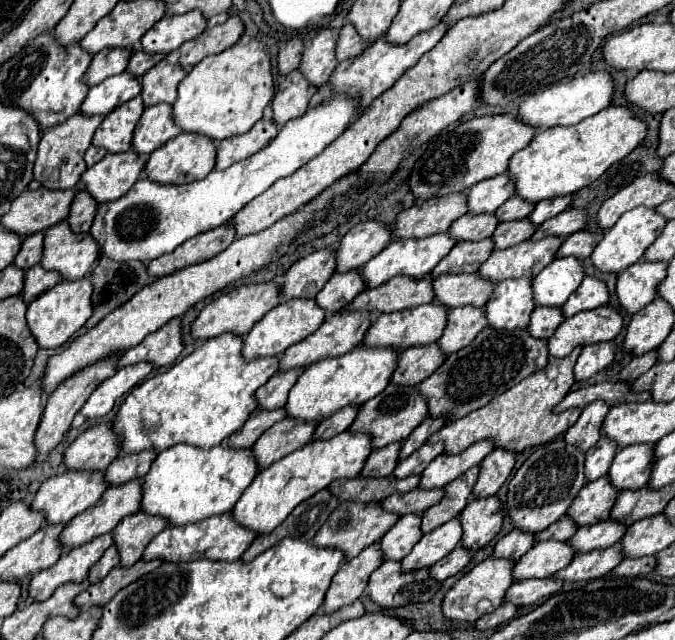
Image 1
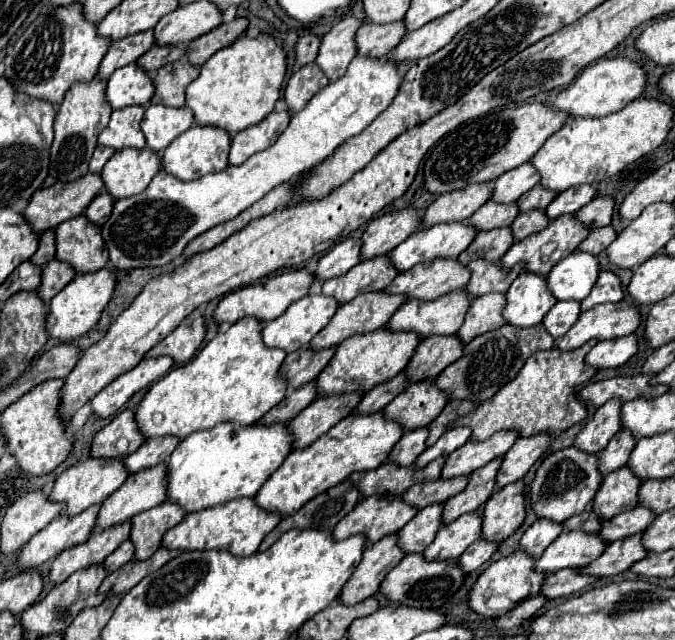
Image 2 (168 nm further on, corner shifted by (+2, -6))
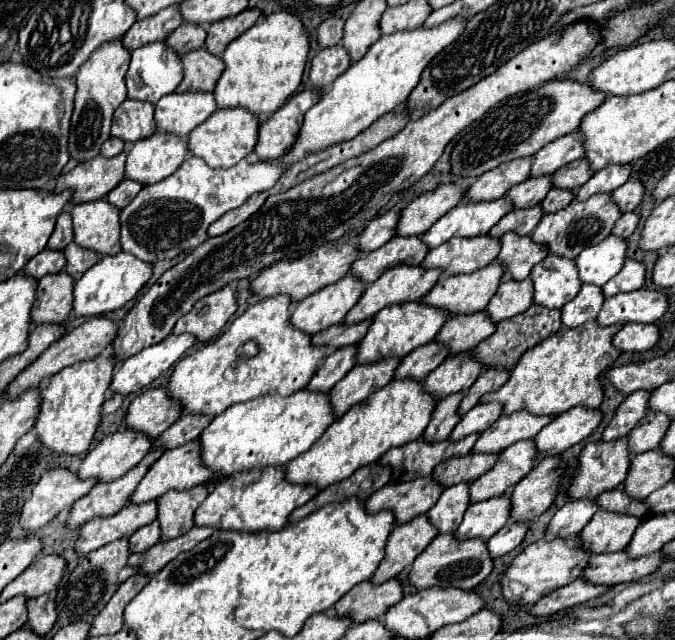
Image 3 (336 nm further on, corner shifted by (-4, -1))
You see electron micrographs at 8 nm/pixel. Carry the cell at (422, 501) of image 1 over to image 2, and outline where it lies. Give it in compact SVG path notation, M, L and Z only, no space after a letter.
M468 476L448 478L448 480L428 480L428 482L416 482L402 498L408 504L414 504L418 508L430 506L434 502L446 502L450 496L460 494L468 484Z

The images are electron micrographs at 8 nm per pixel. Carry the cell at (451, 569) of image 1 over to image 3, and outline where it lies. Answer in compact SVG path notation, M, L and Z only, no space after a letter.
M508 523L508 525L504 525L502 531L498 531L494 537L490 537L486 541L490 557L494 559L494 557L510 553L514 547L520 545L526 531L528 531L528 523Z

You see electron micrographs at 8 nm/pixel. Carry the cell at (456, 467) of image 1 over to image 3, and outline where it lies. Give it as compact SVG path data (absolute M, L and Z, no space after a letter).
M518 411L510 417L500 417L492 427L480 433L472 453L500 453L520 439L532 439L552 419L554 417L536 417L528 411Z

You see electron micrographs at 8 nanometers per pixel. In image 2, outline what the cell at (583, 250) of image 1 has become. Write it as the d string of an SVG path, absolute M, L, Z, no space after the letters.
M604 226L604 228L592 228L590 236L582 242L582 246L578 246L578 250L590 252L590 254L600 254L602 250L606 250L616 238L616 230L612 226Z

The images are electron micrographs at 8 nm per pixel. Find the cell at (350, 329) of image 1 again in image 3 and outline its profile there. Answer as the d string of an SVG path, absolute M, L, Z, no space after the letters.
M398 265L388 269L386 273L382 273L374 283L370 283L366 287L366 291L362 293L362 297L358 299L358 303L348 311L348 315L344 317L344 325L350 323L362 323L370 317L374 317L378 311L382 311L384 307L390 305L400 305L400 303L410 303L410 301L418 301L422 299L438 281L440 271L438 269L420 269L420 267L410 267L410 265Z

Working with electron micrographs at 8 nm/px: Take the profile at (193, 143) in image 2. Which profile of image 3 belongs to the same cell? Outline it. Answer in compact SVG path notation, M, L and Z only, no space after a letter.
M216 109L204 123L200 123L188 135L188 151L196 157L202 157L206 165L212 169L216 167L232 167L248 153L252 153L258 133L258 119L256 115L248 113L246 109Z

